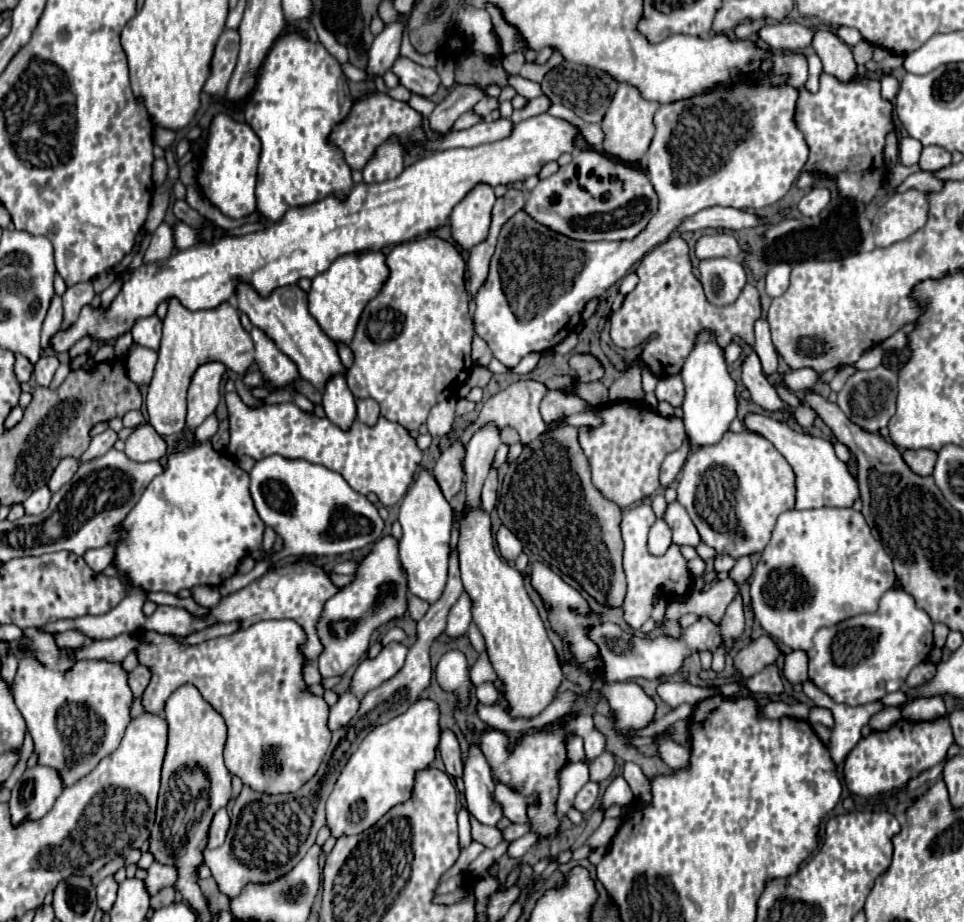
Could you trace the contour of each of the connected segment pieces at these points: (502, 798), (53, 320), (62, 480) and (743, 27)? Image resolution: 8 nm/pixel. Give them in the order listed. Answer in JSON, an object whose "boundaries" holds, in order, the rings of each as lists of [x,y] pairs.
{"boundaries":[[[[496,784],[494,798],[502,806],[502,814],[510,822],[514,822],[514,824],[526,824],[528,822],[526,806],[528,806],[528,802],[534,802],[534,798],[520,798],[520,794],[516,794],[512,788],[508,788],[504,784]]],[[[56,294],[50,302],[50,308],[48,308],[48,314],[46,314],[46,320],[44,320],[44,326],[42,326],[42,348],[44,350],[48,348],[48,338],[56,330],[60,330],[60,324],[62,324],[62,300]]],[[[64,458],[64,460],[58,464],[58,468],[54,470],[54,474],[52,474],[50,482],[48,482],[50,492],[52,492],[52,494],[58,492],[58,490],[74,476],[76,470],[78,470],[78,462],[76,462],[74,458]]],[[[761,18],[760,20],[740,24],[734,30],[735,35],[738,39],[749,39],[753,34],[757,33],[760,30],[764,23],[765,18]]]]}

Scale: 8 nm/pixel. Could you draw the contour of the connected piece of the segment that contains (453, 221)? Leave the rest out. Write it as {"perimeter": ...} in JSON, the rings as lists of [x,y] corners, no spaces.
{"perimeter":[[[478,184],[454,206],[450,214],[450,226],[454,240],[462,248],[470,250],[486,238],[494,202],[494,188],[490,184]]]}

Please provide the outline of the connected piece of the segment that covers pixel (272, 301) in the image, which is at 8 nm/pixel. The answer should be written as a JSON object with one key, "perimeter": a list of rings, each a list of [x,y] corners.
{"perimeter":[[[240,286],[240,294],[236,294],[236,300],[238,308],[248,314],[252,324],[260,328],[278,346],[278,350],[284,352],[298,366],[300,376],[308,380],[316,390],[324,390],[328,374],[336,374],[336,370],[340,370],[340,374],[344,372],[344,366],[336,352],[336,344],[324,334],[314,316],[308,312],[306,294],[298,286],[280,288],[268,298],[260,298],[254,290],[248,290],[248,286]]]}

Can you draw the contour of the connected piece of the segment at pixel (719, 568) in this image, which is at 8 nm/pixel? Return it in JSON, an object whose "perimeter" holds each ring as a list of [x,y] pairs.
{"perimeter":[[[720,554],[714,558],[714,570],[716,572],[730,572],[736,564],[736,558],[734,556],[728,556],[728,554]]]}

